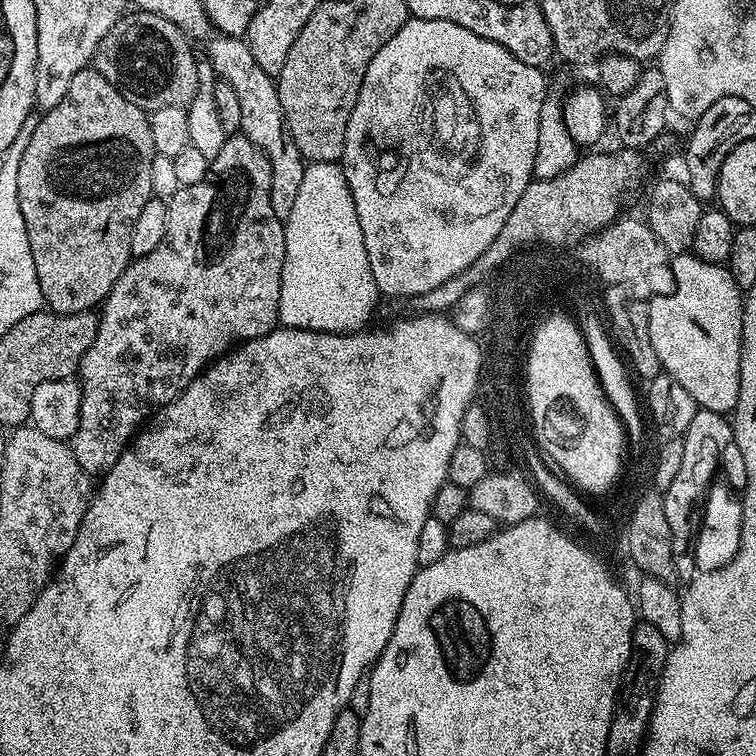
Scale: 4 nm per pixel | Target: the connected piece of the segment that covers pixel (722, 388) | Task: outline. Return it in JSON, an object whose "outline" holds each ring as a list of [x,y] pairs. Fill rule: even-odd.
{"outline":[[[676,254],[670,260],[674,270],[676,289],[665,296],[655,296],[648,301],[650,314],[650,342],[658,354],[661,369],[680,383],[694,398],[697,408],[725,414],[736,411],[740,393],[740,347],[742,346],[742,314],[744,296],[734,278],[723,264],[699,260],[694,254]]]}

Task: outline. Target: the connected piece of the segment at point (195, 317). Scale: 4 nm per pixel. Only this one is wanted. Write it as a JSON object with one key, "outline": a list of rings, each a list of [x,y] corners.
{"outline":[[[243,134],[229,135],[222,142],[222,150],[218,150],[218,158],[214,158],[208,165],[208,172],[197,185],[186,185],[179,188],[172,197],[166,201],[168,206],[168,217],[166,218],[166,235],[162,242],[158,242],[158,250],[150,250],[150,254],[137,256],[129,263],[128,269],[114,282],[110,294],[104,299],[98,315],[98,334],[94,342],[90,342],[90,350],[82,354],[78,383],[82,390],[82,410],[78,420],[78,430],[73,434],[70,447],[74,458],[78,458],[78,466],[93,478],[103,477],[105,472],[118,462],[118,458],[124,453],[130,441],[137,435],[138,429],[149,419],[150,414],[155,414],[165,408],[194,377],[200,375],[205,368],[214,360],[220,359],[225,352],[233,346],[239,346],[245,340],[253,340],[264,336],[277,327],[280,318],[280,287],[282,286],[282,266],[286,254],[286,242],[284,241],[284,221],[274,214],[274,206],[270,206],[270,162],[250,138]]]}

